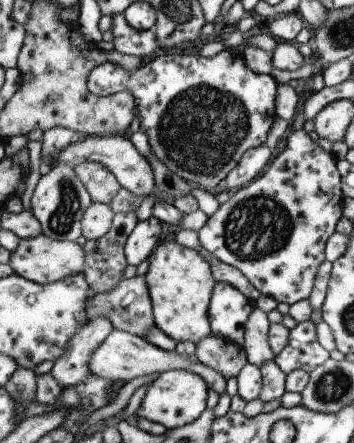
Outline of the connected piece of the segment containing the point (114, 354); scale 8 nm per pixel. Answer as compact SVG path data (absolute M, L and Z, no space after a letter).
M114 328L104 338L103 343L90 355L87 367L90 374L112 382L126 382L131 378L136 378L136 376L146 376L146 374L154 372L161 373L170 369L182 369L200 375L200 378L204 379L207 388L213 390L218 396L225 392L225 378L220 373L217 373L216 370L205 367L194 354L178 354L175 350L166 352L156 348L156 346L150 344L142 337L137 337Z

